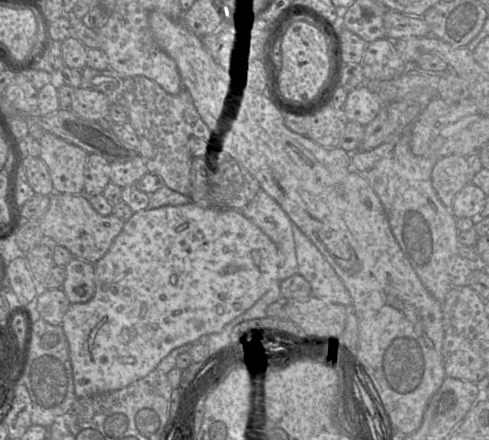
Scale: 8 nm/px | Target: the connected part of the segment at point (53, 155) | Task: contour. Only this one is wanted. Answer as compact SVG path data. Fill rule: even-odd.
M51 133L39 139L39 157L46 164L56 193L83 194L88 153Z

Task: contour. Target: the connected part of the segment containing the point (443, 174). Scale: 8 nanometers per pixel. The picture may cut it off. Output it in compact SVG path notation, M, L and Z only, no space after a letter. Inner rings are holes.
M450 155L439 159L431 181L441 202L451 208L456 194L471 181L467 157Z

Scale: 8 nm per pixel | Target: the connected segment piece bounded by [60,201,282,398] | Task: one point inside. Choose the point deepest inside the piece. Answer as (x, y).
(175, 274)

